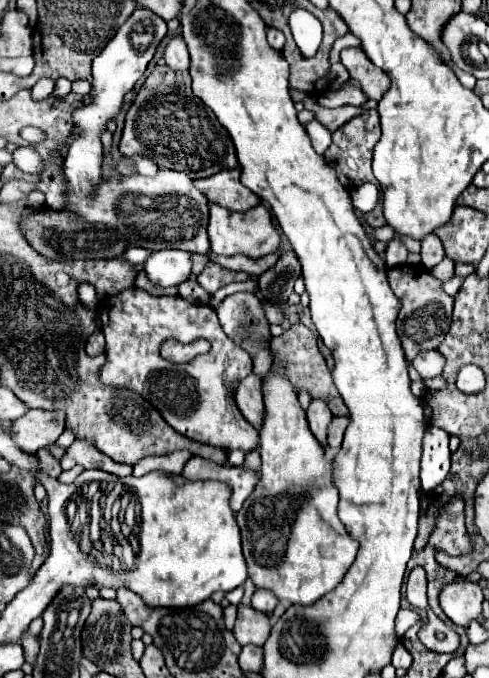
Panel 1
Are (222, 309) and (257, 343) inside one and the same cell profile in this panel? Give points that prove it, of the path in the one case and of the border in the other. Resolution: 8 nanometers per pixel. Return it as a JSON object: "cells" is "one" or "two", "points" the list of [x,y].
{"cells":"one","points":[[244,321]]}

